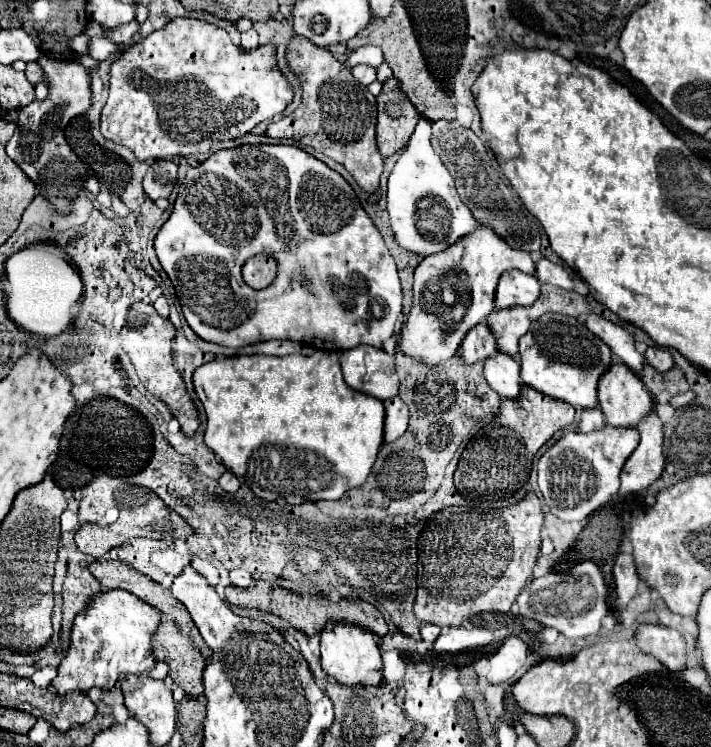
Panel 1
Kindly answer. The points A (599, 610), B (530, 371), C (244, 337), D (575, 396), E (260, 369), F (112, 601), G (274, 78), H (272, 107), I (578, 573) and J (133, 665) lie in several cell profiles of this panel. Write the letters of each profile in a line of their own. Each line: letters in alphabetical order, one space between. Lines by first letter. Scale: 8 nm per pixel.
A I
B D
C
E
F J
G H

